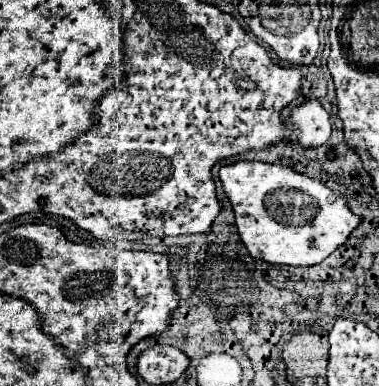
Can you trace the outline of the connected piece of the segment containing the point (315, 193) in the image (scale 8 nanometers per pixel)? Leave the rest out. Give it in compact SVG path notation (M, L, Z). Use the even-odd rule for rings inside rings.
M235 161L219 169L219 179L233 205L235 223L237 223L243 245L247 247L251 257L267 261L267 263L303 265L303 267L317 265L327 255L331 255L337 247L341 247L347 241L349 233L361 221L361 217L349 211L345 199L333 193L331 189L327 189L321 181L305 177L283 165L271 165L261 161Z

